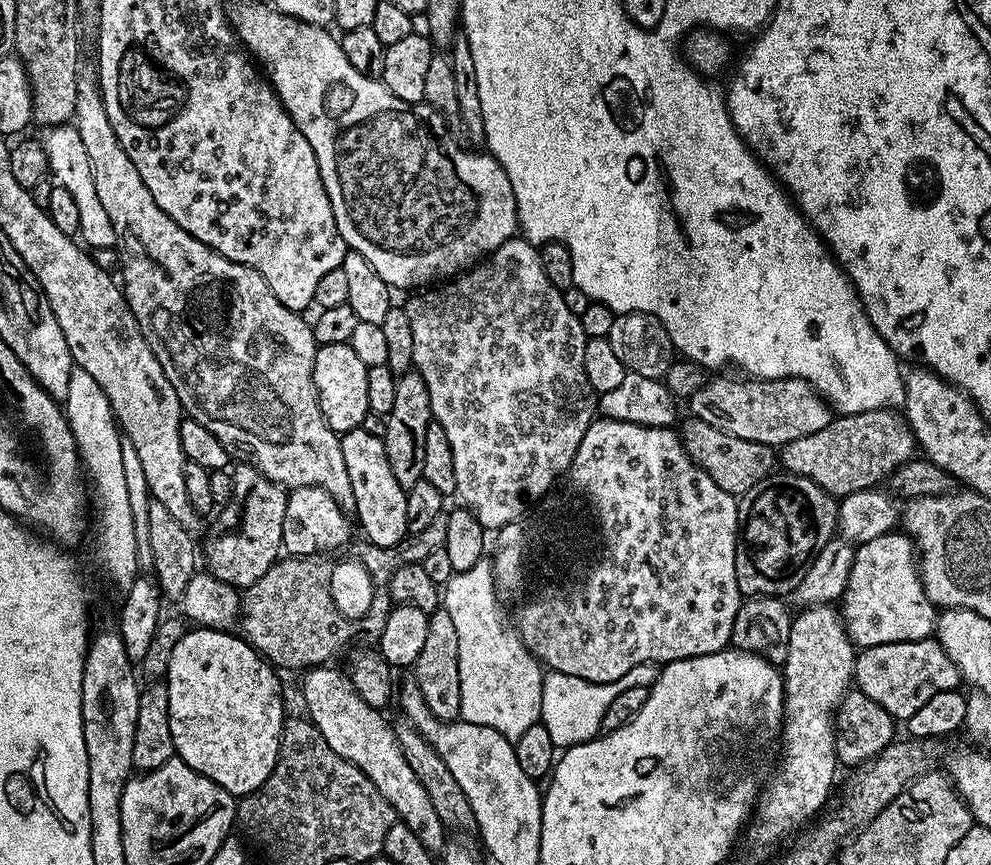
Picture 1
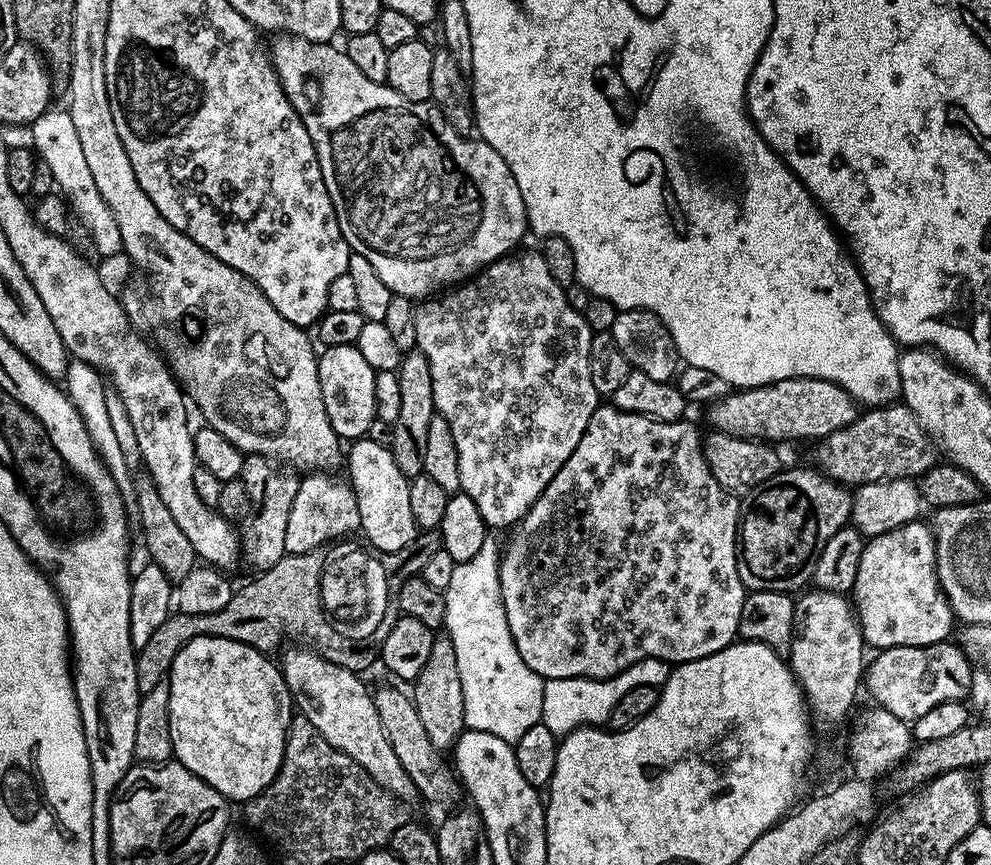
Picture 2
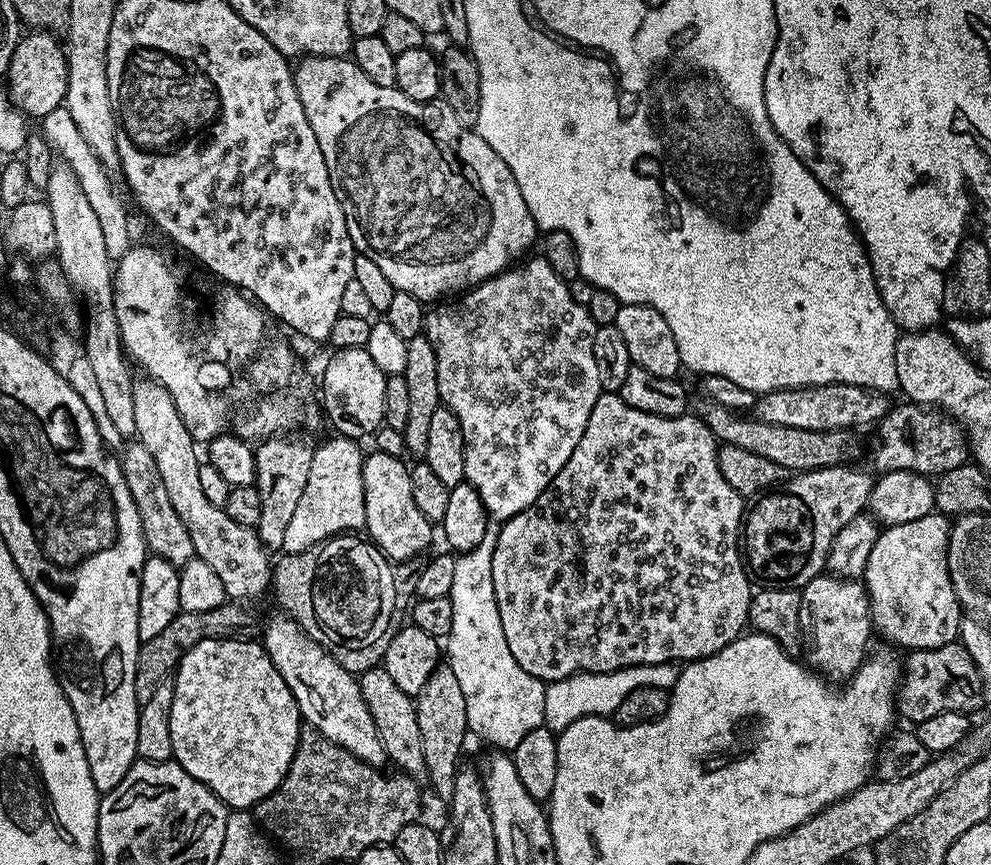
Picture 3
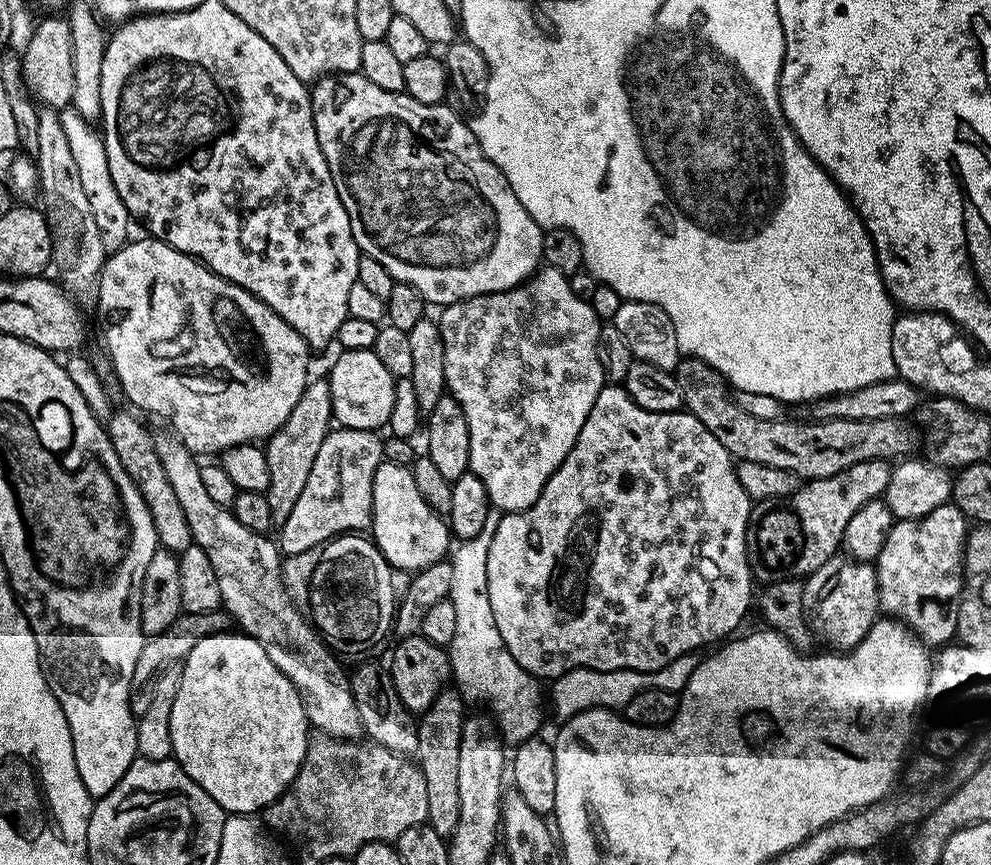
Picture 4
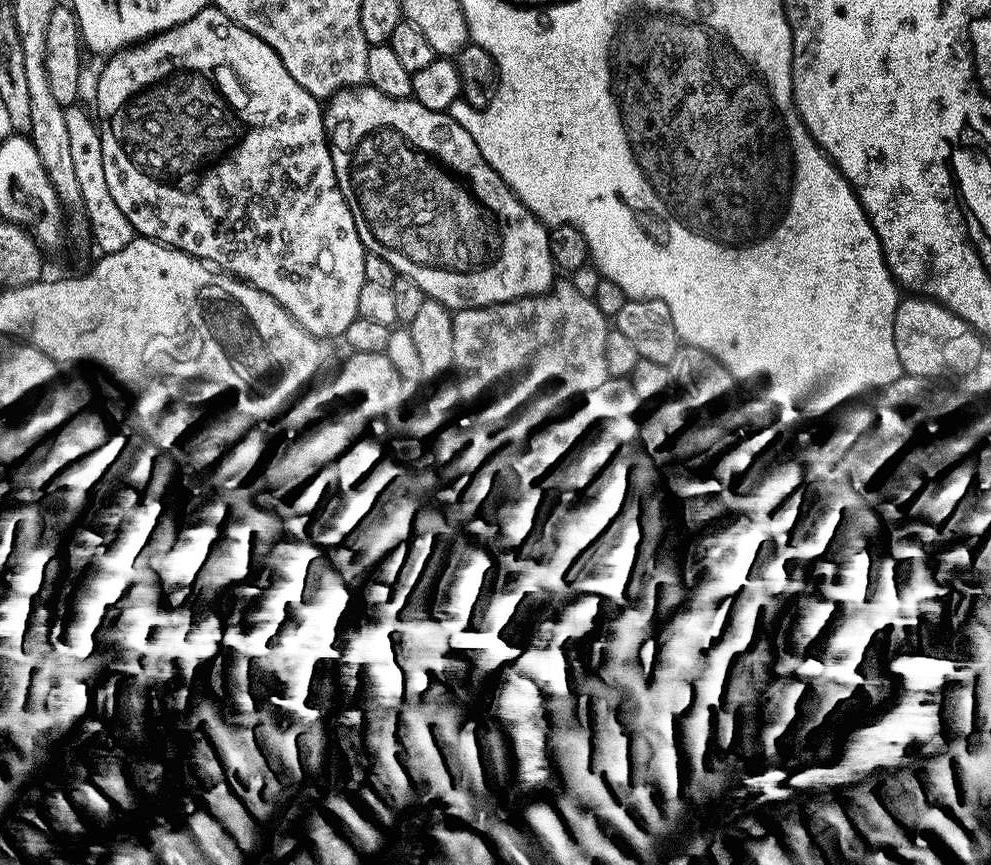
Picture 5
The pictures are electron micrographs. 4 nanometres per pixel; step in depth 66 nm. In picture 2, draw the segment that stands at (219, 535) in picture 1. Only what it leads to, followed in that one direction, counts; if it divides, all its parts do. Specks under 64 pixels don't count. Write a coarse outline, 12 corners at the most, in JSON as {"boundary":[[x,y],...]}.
{"boundary":[[248,454],[239,479],[254,509],[240,551],[262,573],[286,555],[301,477]]}

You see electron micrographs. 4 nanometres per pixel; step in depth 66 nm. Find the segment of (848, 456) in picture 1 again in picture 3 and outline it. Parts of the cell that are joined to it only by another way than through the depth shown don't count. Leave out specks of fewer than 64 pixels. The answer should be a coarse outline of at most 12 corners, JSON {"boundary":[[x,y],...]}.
{"boundary":[[889,407],[871,467],[938,478],[969,463],[951,416]]}

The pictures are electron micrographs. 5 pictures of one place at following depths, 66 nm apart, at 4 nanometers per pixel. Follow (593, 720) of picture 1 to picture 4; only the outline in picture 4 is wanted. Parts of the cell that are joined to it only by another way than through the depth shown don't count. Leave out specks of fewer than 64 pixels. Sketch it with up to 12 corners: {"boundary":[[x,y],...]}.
{"boundary":[[699,661],[654,672],[576,668],[553,681],[563,722],[588,708],[621,709],[642,689],[683,691]]}

